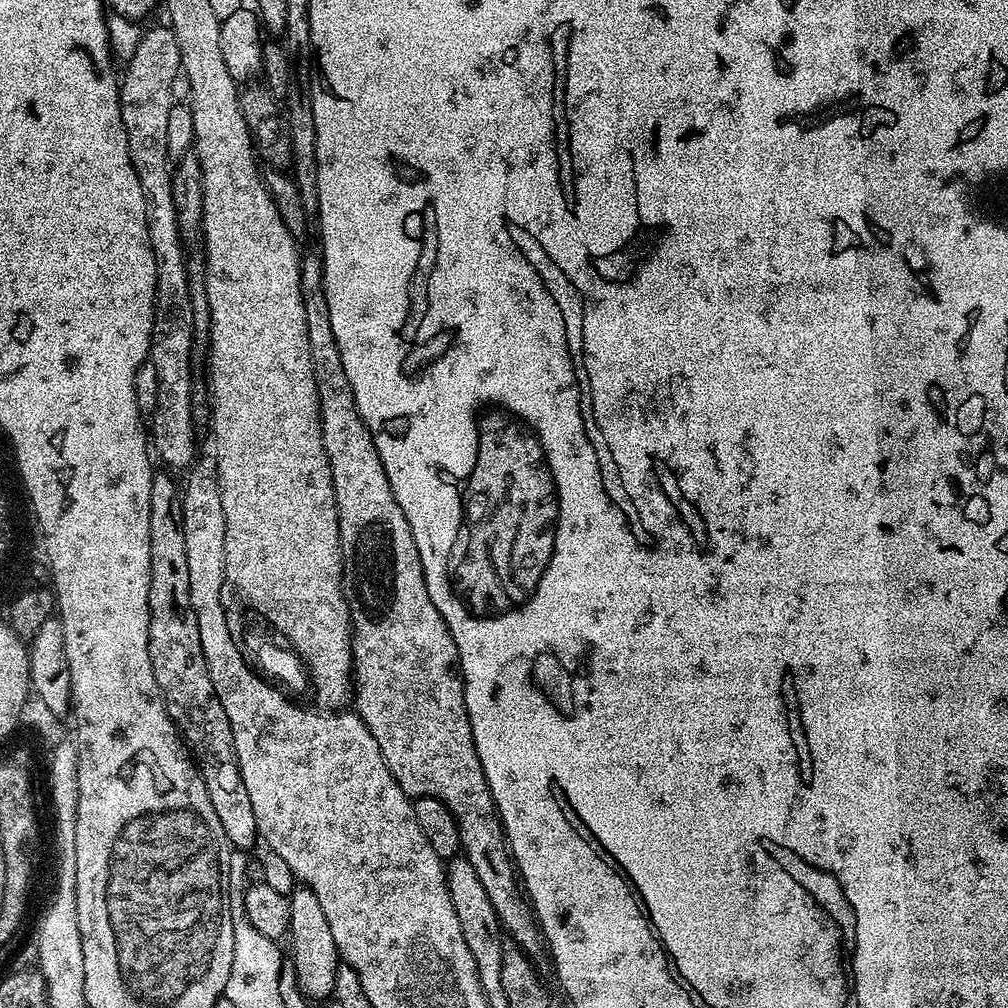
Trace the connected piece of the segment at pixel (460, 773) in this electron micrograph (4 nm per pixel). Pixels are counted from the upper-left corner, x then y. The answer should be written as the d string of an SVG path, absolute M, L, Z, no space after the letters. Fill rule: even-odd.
M305 255L301 259L300 289L306 310L314 386L318 386L324 449L330 462L338 506L340 553L344 559L342 583L352 619L354 711L368 727L370 734L374 734L374 742L378 742L378 750L382 750L382 758L396 785L410 798L438 798L454 814L458 822L463 857L474 867L478 880L485 887L486 896L494 906L501 929L530 958L536 958L540 952L543 953L544 939L512 863L504 825L497 814L496 803L493 802L478 750L474 746L474 734L466 714L464 682L458 667L458 646L442 614L438 614L438 606L430 602L430 590L426 590L426 578L410 522L406 522L406 514L402 514L402 506L398 506L390 490L382 458L378 458L370 430L366 422L362 422L362 414L358 414L350 382L346 379L346 370L342 370L342 354L338 354L338 342L334 342L334 330L330 330L330 309L326 307L324 297L324 265L319 255Z

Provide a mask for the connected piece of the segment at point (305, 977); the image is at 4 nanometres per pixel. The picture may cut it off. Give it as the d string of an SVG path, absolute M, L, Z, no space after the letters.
M303 886L292 889L290 897L290 926L287 939L292 940L292 960L290 967L295 970L298 986L303 990L309 1001L324 1000L334 993L334 978L337 968L342 961L338 950L334 946L334 933L326 922L326 913L323 912L314 890Z

